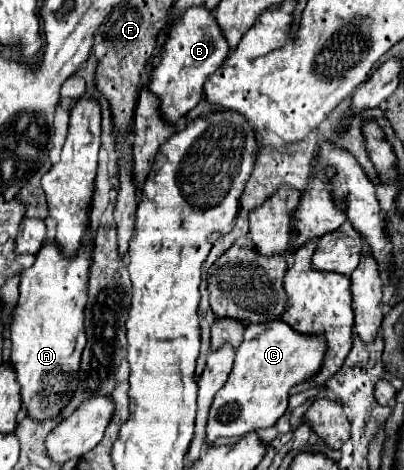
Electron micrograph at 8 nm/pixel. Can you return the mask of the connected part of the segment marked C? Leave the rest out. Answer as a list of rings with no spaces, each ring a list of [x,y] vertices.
[[[269,321],[263,327],[261,323],[247,325],[243,343],[235,355],[233,371],[227,383],[213,397],[207,417],[205,443],[213,445],[217,437],[243,437],[249,431],[273,427],[287,411],[289,389],[299,381],[313,377],[315,369],[321,369],[323,353],[323,337],[299,335],[283,321]]]

